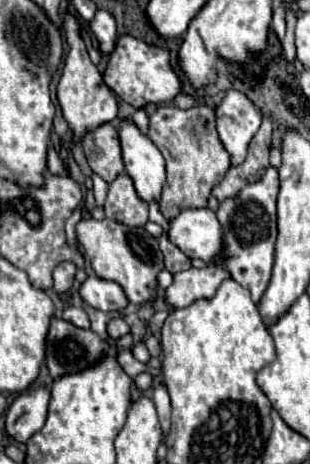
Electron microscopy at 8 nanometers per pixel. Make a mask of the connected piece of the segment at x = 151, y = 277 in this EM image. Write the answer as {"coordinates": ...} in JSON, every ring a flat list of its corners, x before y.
{"coordinates":[[86,216,78,222,76,234,84,256,90,260,94,272,100,278,118,282,132,304,146,304,156,300,158,274,164,270,164,260,158,248,158,240,154,238,154,262,152,262,152,236,144,228,130,228,108,218,94,220,92,216]]}

